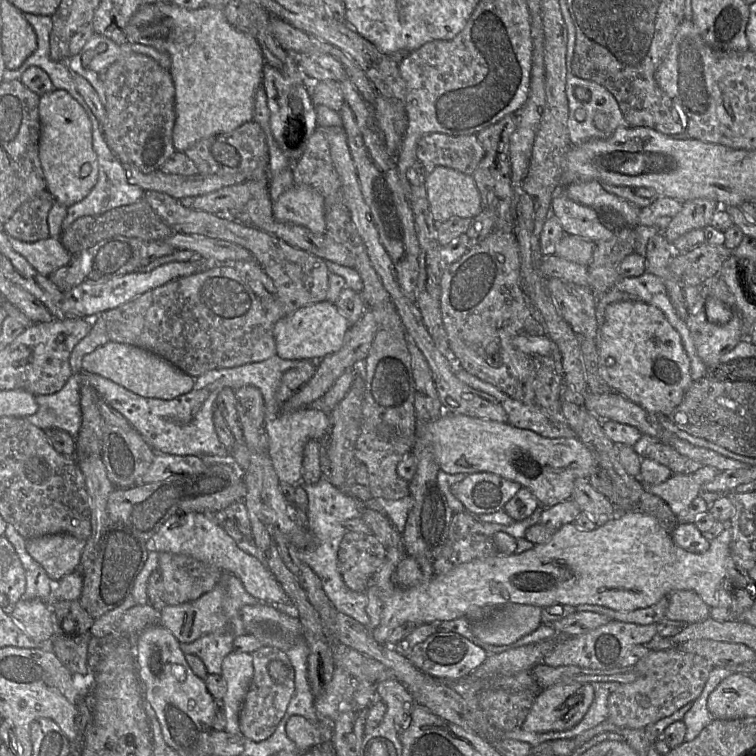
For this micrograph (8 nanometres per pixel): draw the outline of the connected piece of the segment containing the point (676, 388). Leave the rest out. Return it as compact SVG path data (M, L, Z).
M640 300L609 304L604 322L598 326L596 343L602 379L650 414L669 414L681 403L693 382L680 334L654 305Z

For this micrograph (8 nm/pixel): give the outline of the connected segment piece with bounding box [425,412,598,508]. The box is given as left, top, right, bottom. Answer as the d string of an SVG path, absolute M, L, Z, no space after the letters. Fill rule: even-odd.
M443 413L437 420L425 425L440 470L448 474L491 472L518 482L528 488L542 507L549 507L571 499L577 478L589 477L598 465L591 450L577 437L546 438L531 430L515 427L508 422L471 417L464 414Z

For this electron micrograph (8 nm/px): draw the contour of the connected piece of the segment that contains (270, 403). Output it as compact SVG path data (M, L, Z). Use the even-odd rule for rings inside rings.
M273 356L262 362L210 370L195 378L190 392L171 400L139 396L96 374L86 374L83 384L90 384L111 408L129 422L154 451L178 456L198 456L205 459L204 462L229 464L231 454L219 440L213 421L220 391L225 387L234 391L244 386L257 387L264 399L266 417L271 420L282 413L282 406L285 404L278 402L276 398L283 375L291 369L302 368L306 363L307 360L287 360Z

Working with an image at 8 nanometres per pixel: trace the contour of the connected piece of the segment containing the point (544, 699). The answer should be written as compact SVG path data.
M558 683L542 689L522 729L535 733L569 730L583 719L593 700L590 683Z

